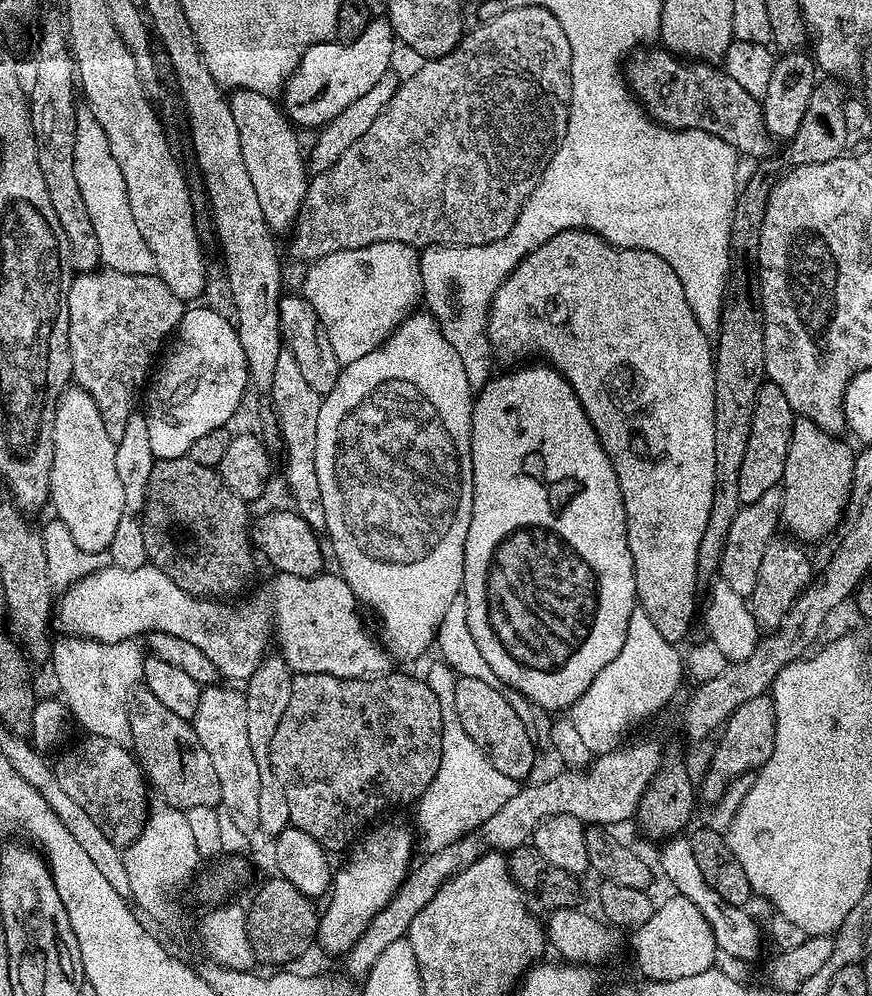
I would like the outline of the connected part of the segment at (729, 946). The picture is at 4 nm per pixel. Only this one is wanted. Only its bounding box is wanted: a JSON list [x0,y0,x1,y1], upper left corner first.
[660,834,762,960]

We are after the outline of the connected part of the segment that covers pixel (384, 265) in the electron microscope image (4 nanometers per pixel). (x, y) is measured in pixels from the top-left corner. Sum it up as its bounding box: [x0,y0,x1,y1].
[301,242,422,366]

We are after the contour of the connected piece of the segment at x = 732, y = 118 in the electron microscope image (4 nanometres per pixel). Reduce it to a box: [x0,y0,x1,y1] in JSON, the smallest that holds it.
[627,48,774,157]

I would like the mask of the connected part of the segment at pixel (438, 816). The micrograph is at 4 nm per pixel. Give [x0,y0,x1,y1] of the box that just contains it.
[416,663,518,854]

